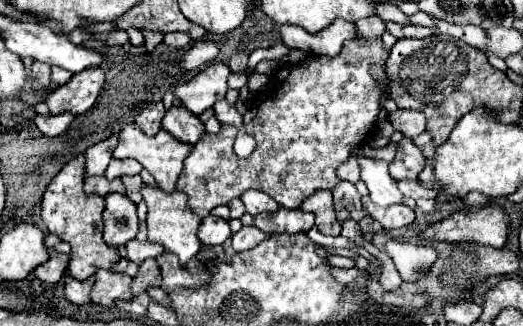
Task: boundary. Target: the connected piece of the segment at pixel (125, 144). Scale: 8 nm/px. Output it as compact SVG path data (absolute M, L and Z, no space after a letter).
M127 123L121 127L119 131L119 145L113 151L113 159L135 159L139 161L157 181L157 187L171 193L175 189L175 181L183 169L183 161L185 157L191 153L191 147L185 147L185 143L179 143L177 139L171 139L171 135L167 135L167 131L159 131L153 137L147 137L135 123Z

